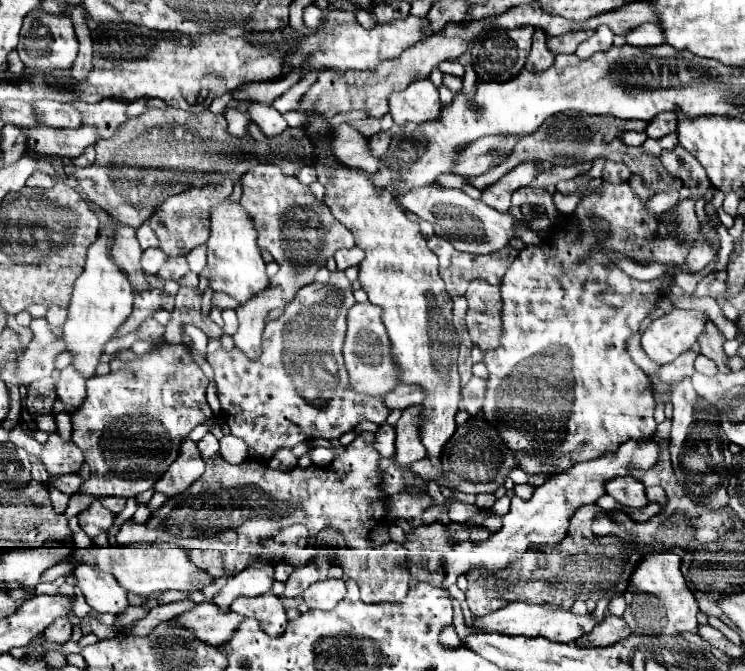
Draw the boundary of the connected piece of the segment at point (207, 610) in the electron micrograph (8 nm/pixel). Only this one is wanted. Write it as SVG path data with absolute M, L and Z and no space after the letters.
M202 602L194 610L180 614L178 620L186 628L192 628L200 640L220 646L232 638L244 616L238 616L234 612L222 612L216 604Z

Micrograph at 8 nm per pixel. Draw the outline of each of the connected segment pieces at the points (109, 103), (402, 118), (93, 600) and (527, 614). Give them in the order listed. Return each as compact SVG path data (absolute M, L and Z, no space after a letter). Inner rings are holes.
M104 98L96 104L74 104L82 112L84 124L92 124L98 128L100 138L112 138L116 130L128 120L126 108L128 100L124 98Z
M430 78L414 80L406 90L394 92L388 98L390 114L396 124L404 122L426 122L436 120L442 108L442 102L438 98L438 88L432 84Z
M78 564L72 574L78 590L86 596L86 602L94 610L110 614L120 614L126 610L126 590L114 580L114 576L88 564Z
M510 602L508 606L474 618L474 626L476 630L484 630L484 632L500 632L500 634L508 634L508 636L526 636L526 638L534 638L534 636L542 636L554 642L564 642L564 644L572 644L576 642L580 636L584 636L586 632L590 632L600 620L594 618L592 612L578 616L572 610L564 608L564 606L556 606L556 604L526 604L526 602Z

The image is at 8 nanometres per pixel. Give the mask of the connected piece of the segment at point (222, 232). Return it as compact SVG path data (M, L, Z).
M226 198L224 204L216 204L210 210L210 238L206 242L210 288L230 294L242 304L268 286L270 280L266 276L266 264L262 260L256 238L258 232L254 228L254 222L250 220L250 216L246 216L246 208L242 208L240 202Z

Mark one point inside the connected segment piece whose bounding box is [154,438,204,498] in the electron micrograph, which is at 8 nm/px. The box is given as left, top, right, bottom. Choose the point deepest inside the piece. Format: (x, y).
(188, 467)

